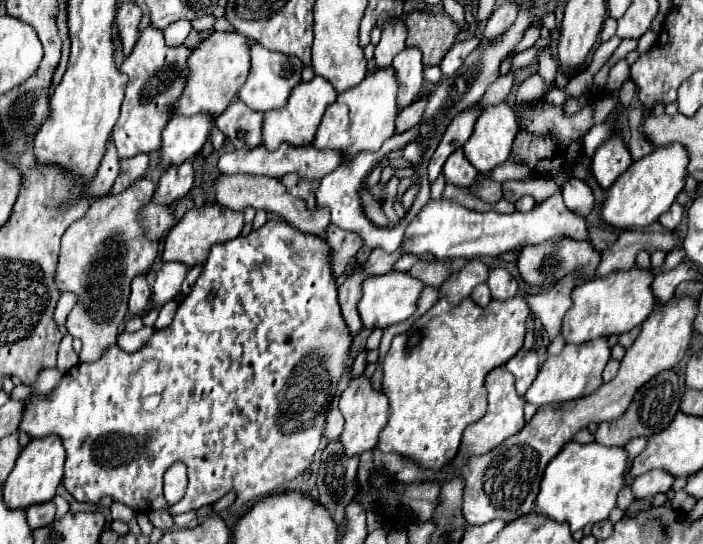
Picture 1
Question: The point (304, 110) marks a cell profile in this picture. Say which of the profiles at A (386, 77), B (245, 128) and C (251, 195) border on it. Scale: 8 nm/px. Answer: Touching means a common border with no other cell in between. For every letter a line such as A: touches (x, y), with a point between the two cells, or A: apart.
A: touches (321, 117)
B: touches (261, 128)
C: apart

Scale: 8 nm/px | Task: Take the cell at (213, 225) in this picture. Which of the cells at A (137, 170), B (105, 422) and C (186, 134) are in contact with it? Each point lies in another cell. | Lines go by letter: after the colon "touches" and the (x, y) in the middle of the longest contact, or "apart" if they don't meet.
A: apart
B: touches (216, 243)
C: apart

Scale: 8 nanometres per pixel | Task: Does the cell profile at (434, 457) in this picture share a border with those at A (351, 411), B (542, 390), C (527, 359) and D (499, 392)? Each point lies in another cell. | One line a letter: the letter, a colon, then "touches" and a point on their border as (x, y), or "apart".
A: touches (388, 415)
B: apart
C: touches (513, 355)
D: touches (482, 415)

